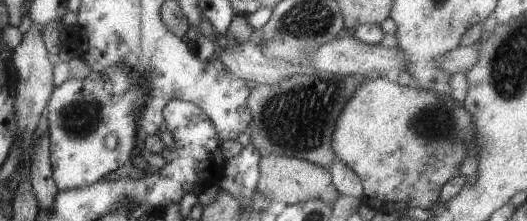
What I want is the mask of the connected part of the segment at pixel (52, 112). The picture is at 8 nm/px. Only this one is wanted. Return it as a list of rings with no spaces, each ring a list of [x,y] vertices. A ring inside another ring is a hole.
[[[118,65],[108,66],[100,73],[91,72],[83,80],[69,77],[53,91],[46,110],[50,133],[52,177],[59,191],[88,187],[132,158],[137,134],[136,120],[147,97],[148,91],[144,81],[130,68],[124,69]],[[111,132],[117,136],[117,145],[113,150],[108,150],[103,140]]]

